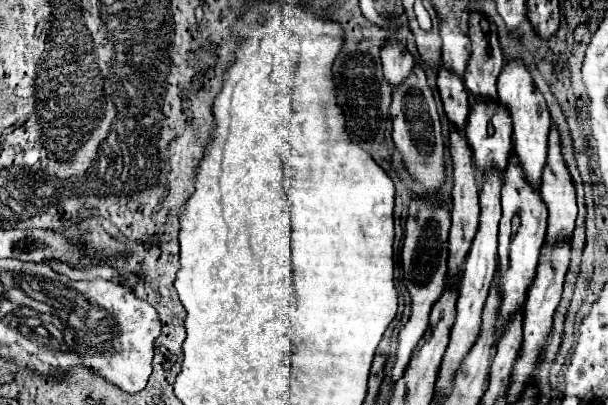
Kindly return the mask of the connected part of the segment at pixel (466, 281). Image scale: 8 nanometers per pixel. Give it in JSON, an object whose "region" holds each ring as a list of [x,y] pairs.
{"region":[[[489,169],[485,173],[485,181],[481,187],[481,217],[479,217],[479,231],[475,235],[475,241],[471,243],[471,249],[467,253],[467,261],[463,263],[461,271],[461,285],[459,285],[459,299],[457,299],[457,319],[451,329],[451,341],[449,347],[443,355],[441,371],[439,371],[439,381],[441,383],[451,383],[451,377],[455,375],[459,363],[463,357],[471,351],[471,345],[475,343],[479,335],[479,325],[481,325],[481,311],[483,311],[483,301],[487,299],[487,289],[495,277],[497,269],[497,227],[501,219],[501,209],[499,209],[499,191],[501,191],[501,177],[497,169]]]}

